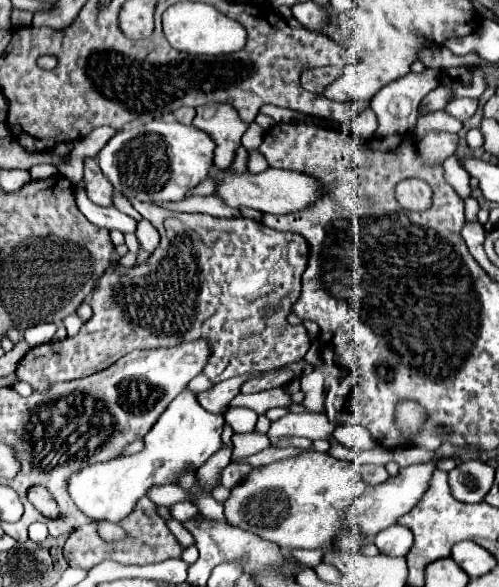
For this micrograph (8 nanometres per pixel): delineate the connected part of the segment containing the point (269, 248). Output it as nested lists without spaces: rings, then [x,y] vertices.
[[[134,201],[134,205],[160,231],[160,245],[144,263],[132,269],[120,265],[118,257],[112,257],[110,267],[100,275],[90,297],[94,315],[82,325],[78,335],[30,349],[16,369],[20,381],[42,391],[54,381],[80,379],[102,371],[134,349],[176,347],[186,339],[208,341],[210,359],[204,375],[212,383],[272,371],[304,359],[310,347],[308,333],[302,325],[290,325],[286,321],[292,305],[300,297],[300,279],[308,265],[308,243],[302,235],[282,233],[244,217],[218,219],[204,213],[178,213],[142,201]]]

